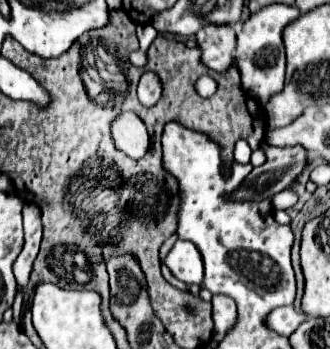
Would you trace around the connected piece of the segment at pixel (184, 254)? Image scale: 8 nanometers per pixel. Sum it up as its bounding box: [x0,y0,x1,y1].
[164,241,202,285]

